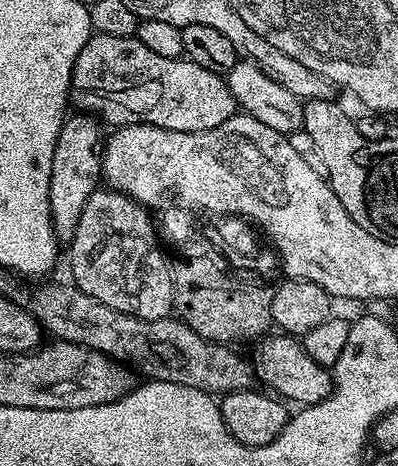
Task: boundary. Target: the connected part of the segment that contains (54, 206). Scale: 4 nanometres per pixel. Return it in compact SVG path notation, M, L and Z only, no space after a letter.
M81 111L67 116L60 127L56 151L52 151L52 179L48 187L50 217L54 220L54 236L59 242L69 242L74 236L76 223L80 223L80 211L84 211L88 199L103 180L104 132L101 128L99 118Z

